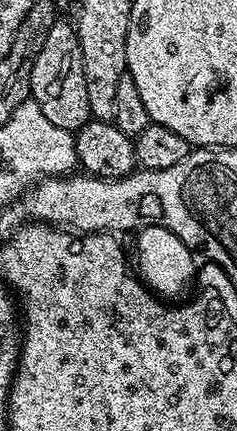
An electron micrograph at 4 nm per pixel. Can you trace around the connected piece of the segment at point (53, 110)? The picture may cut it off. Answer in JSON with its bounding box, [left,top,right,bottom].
[30,18,92,133]

